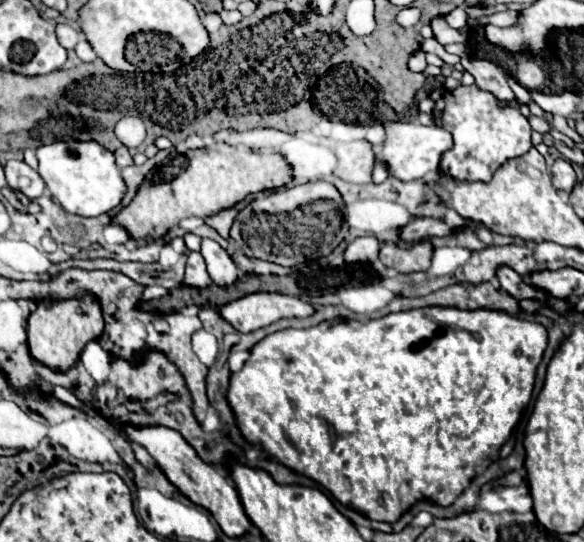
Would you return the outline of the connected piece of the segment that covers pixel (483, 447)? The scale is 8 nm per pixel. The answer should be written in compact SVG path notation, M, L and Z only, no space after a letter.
M424 306L406 312L392 312L382 318L368 320L366 324L358 320L324 320L312 328L286 328L260 340L252 348L252 354L244 368L230 376L228 402L248 442L262 444L264 450L270 452L278 462L316 480L320 486L330 490L332 496L344 506L350 506L374 520L396 522L402 512L406 512L414 502L422 498L428 498L440 506L450 506L458 498L460 490L464 490L474 478L476 466L490 466L500 458L502 446L512 438L512 430L516 428L524 408L532 398L534 374L542 360L546 344L548 334L542 324L510 316L504 310L488 308L460 310L450 306Z

